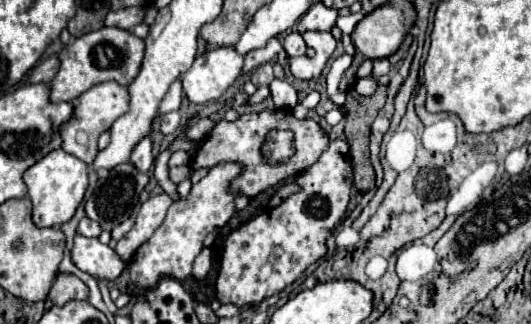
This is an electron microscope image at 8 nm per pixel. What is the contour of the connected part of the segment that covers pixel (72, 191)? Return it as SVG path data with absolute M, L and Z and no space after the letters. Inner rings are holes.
M58 148L44 156L40 162L36 162L34 166L30 166L24 172L24 182L28 186L28 196L34 204L32 212L34 224L40 228L54 228L68 222L74 216L78 204L82 202L84 192L88 188L88 166L76 156Z

